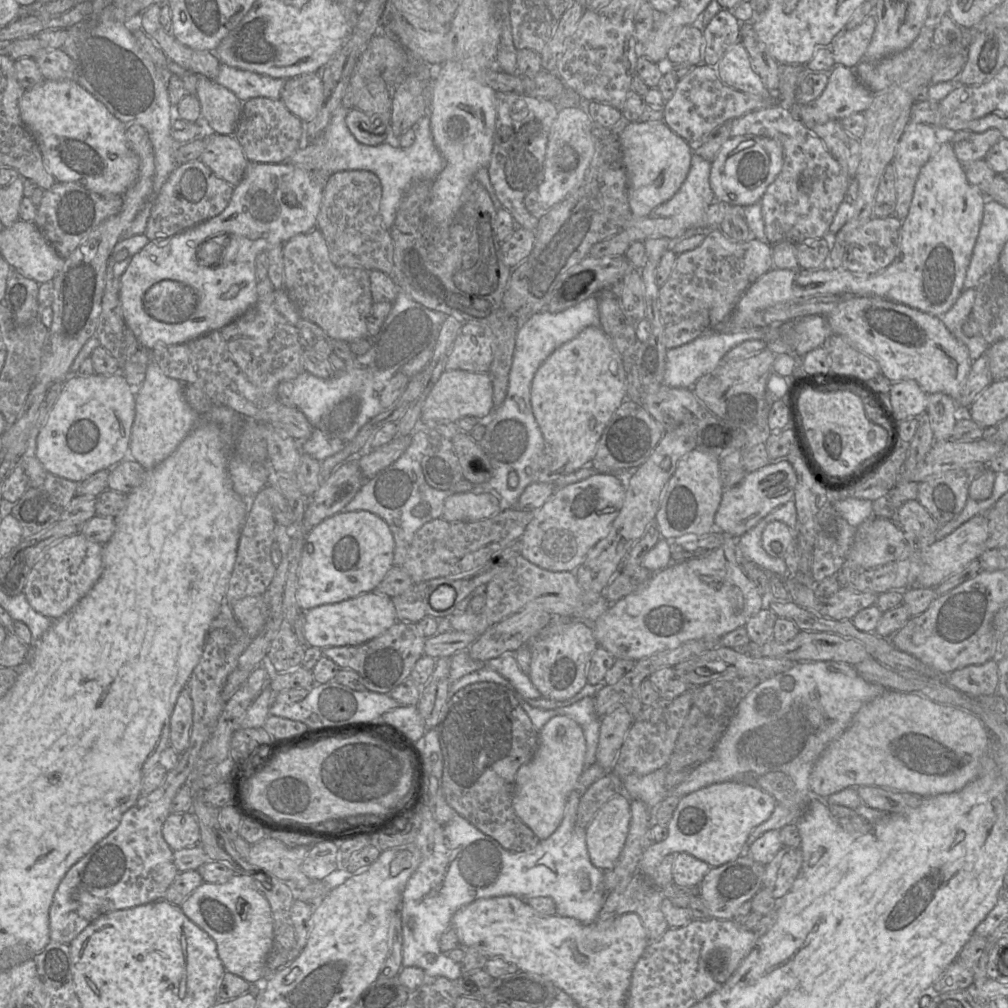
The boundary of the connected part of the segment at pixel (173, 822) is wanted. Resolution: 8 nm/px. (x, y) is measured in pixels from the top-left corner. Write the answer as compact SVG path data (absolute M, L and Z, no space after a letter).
M192 811L170 813L164 821L162 835L173 850L195 846L200 840L200 828Z

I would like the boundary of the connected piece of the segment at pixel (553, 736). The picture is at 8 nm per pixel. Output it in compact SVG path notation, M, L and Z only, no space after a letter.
M567 716L552 717L538 732L538 747L532 759L522 765L514 783L512 807L518 818L539 840L548 838L560 825L568 796L584 771L586 740L580 725Z

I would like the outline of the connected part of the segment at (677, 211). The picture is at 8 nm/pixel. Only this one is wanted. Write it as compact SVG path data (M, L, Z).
M693 153L688 175L679 190L671 199L653 209L648 217L673 217L687 230L704 228L704 215L716 201L709 183L710 167L708 161Z

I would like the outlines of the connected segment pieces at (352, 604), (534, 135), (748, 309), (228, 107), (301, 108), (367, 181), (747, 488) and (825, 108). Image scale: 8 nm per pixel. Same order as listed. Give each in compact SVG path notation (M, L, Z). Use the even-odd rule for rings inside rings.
M368 592L341 602L324 604L304 612L304 637L308 646L326 648L356 646L372 640L398 622L392 599Z
M497 92L497 117L488 165L489 179L502 208L510 212L518 227L531 231L535 231L538 226L538 215L532 215L526 210L524 198L528 192L537 189L543 180L548 137L558 112L556 105L544 98Z
M942 138L937 150L919 173L908 215L902 222L898 255L888 267L875 274L832 267L796 270L772 268L749 286L732 314L755 315L777 304L833 294L886 298L941 317L964 290L986 200L985 195L968 182L965 169L949 139Z
M198 75L195 95L209 129L218 134L234 135L243 102L232 91L203 75Z
M318 72L286 79L280 99L304 123L316 116L323 98L323 84Z
M344 170L330 175L324 184L317 228L328 245L330 259L338 267L380 270L392 278L393 242L390 230L382 224L379 178L366 170Z
M785 458L747 473L738 485L724 489L719 508L714 517L715 529L735 538L741 537L773 510L792 500L796 484L795 470Z
M835 65L828 73L828 83L822 94L815 101L799 107L798 119L809 129L816 123L823 124L830 120L841 120L853 113L863 113L870 107L873 95L859 81L853 69Z

